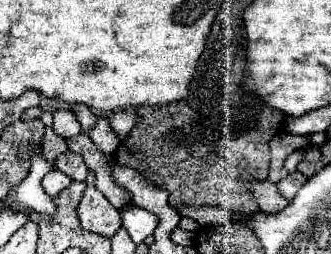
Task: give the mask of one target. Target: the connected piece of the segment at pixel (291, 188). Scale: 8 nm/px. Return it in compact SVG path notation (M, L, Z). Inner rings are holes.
M299 171L288 175L289 177L283 178L276 184L280 194L290 203L299 189L306 182L306 178ZM295 176L295 177L291 177Z

